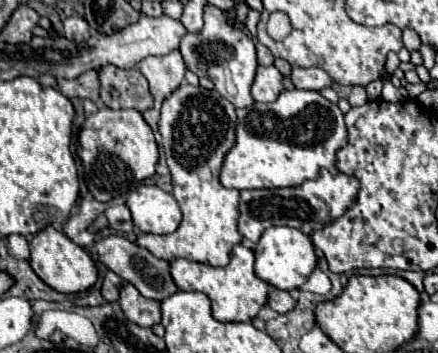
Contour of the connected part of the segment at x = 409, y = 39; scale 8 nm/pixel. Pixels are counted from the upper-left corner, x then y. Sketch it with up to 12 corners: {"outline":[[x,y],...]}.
{"outline":[[403,30],[403,44],[409,52],[419,50],[417,32]]}

